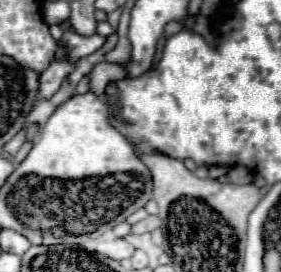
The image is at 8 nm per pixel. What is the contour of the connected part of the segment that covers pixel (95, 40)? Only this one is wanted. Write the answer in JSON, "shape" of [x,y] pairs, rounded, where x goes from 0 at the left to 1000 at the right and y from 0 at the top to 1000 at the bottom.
{"shape":[[[238,114],[224,129],[224,143],[210,151],[210,180],[203,180],[203,210],[224,202],[224,173],[231,173],[231,195],[246,202],[246,217],[288,217],[302,202],[324,202],[338,195],[345,180],[359,180],[367,165],[381,158],[381,136],[352,129],[352,121],[331,121],[317,136],[295,136],[295,129],[274,129],[260,114]]]}

